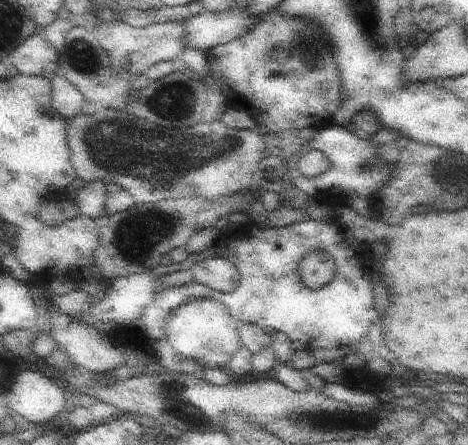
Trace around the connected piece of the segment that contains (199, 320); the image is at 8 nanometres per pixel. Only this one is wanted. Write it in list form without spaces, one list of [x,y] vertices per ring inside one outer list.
[[[203,298],[183,303],[172,312],[165,326],[166,339],[181,359],[199,361],[201,365],[227,368],[233,354],[241,347],[242,341],[237,321],[223,305],[223,302]]]

